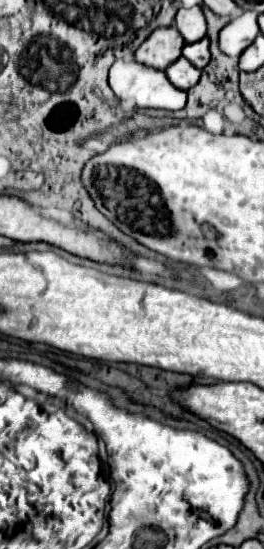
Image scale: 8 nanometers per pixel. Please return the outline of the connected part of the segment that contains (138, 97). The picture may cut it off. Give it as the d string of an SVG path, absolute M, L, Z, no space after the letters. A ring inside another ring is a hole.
M117 60L109 70L109 86L121 100L133 102L137 108L161 108L161 110L181 110L187 102L187 92L177 90L165 72L155 70L151 66L143 66L135 60L125 62Z

